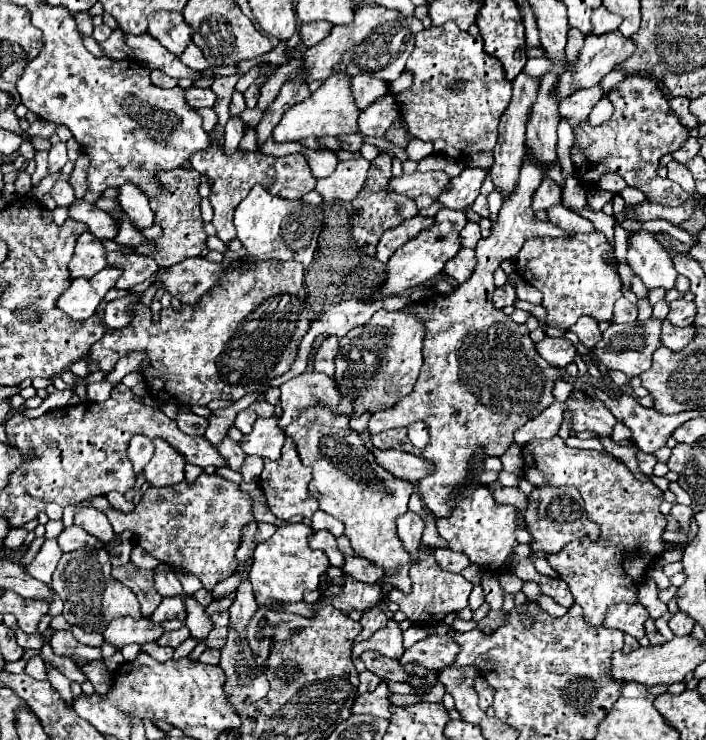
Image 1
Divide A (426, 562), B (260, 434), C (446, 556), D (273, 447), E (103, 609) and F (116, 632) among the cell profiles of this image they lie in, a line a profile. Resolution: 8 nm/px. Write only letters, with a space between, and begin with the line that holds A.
A
B D
C
E
F

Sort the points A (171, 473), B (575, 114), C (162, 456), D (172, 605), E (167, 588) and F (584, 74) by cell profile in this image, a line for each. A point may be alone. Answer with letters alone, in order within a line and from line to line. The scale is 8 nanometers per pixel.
A C
B
D
E
F

